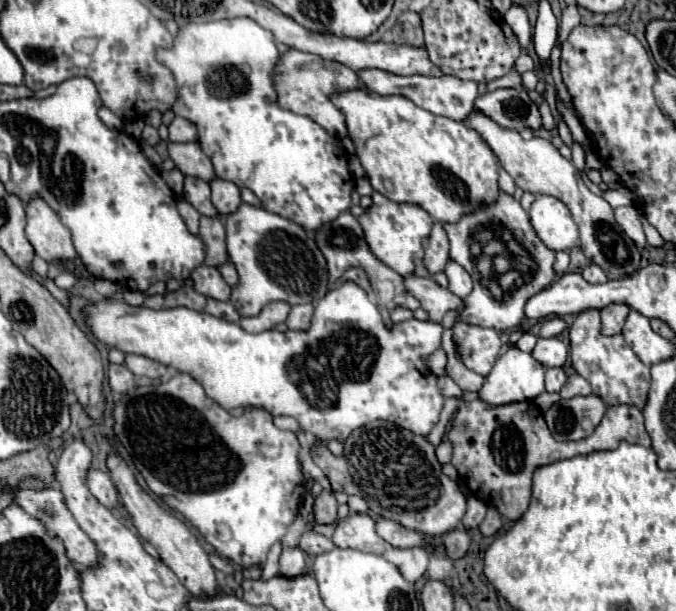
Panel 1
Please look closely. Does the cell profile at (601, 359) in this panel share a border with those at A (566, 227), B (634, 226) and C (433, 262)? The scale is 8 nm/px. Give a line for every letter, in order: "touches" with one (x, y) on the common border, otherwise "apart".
A: apart
B: apart
C: apart

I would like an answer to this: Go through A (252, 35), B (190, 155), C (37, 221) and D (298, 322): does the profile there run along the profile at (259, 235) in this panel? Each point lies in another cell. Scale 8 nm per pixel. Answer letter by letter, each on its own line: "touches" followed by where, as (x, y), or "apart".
A: touches (286, 219)
B: apart
C: apart
D: touches (303, 303)

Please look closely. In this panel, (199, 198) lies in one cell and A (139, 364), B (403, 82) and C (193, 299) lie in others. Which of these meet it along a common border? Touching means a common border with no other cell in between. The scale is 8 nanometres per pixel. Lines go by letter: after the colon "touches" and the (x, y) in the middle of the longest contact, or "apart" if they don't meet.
A: apart
B: apart
C: apart

